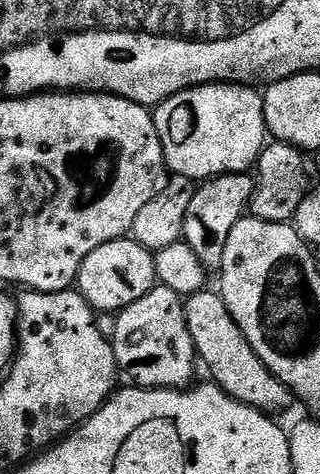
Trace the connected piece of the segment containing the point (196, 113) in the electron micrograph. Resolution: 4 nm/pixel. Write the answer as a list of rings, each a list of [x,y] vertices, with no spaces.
[[[239,84],[193,86],[155,107],[164,164],[172,174],[193,180],[251,171],[266,145],[264,96],[259,89]]]

